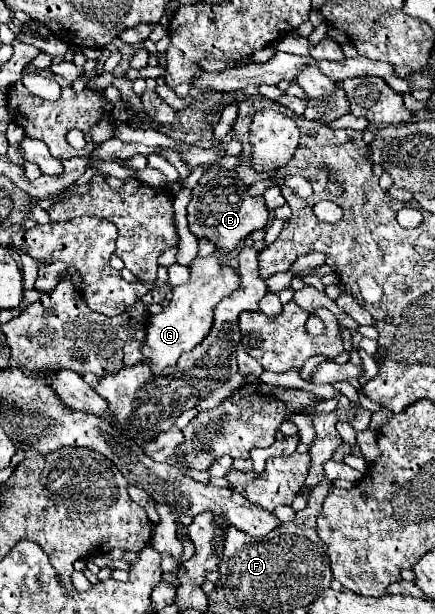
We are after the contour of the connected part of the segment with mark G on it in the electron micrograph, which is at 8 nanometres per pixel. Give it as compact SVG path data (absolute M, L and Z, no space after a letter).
M215 252L207 258L195 258L189 266L189 272L189 280L173 288L173 298L169 306L161 314L149 316L147 320L147 346L143 348L143 354L145 362L151 362L153 370L173 366L185 350L195 348L195 344L199 344L211 330L215 304L231 294L235 288L239 288L239 274L235 266L225 264Z

